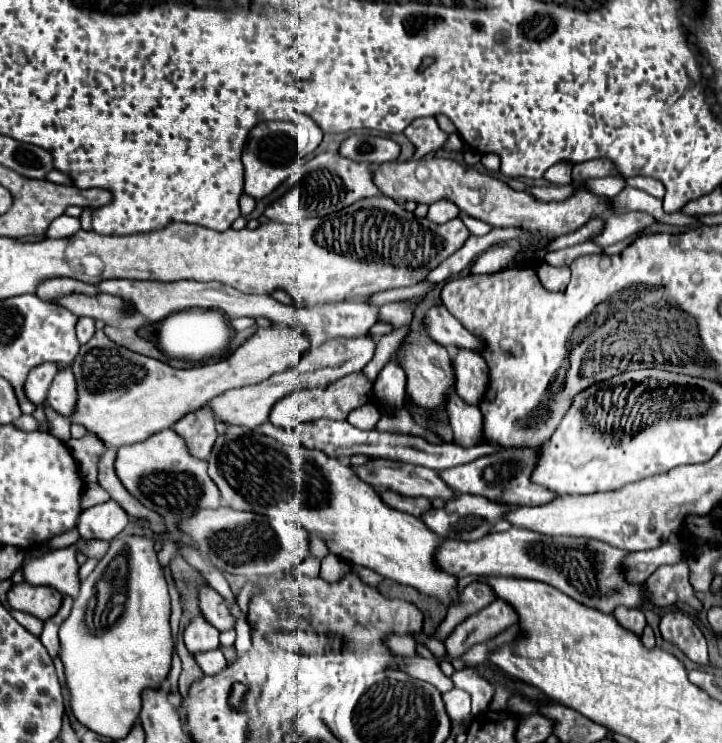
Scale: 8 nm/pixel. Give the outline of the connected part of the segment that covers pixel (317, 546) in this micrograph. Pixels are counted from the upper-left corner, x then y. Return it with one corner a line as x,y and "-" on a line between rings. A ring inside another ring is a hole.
311,536
309,538
310,540
310,553
314,555
315,557
322,560
328,553
328,547
326,546
326,543
315,536

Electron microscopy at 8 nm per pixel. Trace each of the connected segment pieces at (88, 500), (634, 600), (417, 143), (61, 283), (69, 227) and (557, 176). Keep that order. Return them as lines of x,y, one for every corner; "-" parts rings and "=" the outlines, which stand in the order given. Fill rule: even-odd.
86,484
84,486
84,492
82,492
82,510
92,508
96,504
102,504
106,500
110,500
110,496
108,496
108,492
100,484
=
510,528
500,534
486,534
482,540
464,542
464,540
446,540
434,552
434,564
444,572
464,578
478,574
496,574
512,578
530,578
550,586
556,586
566,596
576,602
598,608
604,614
610,614
620,604
642,604
642,584
626,584
618,564
626,556
624,550
618,550
610,544
584,538
568,536
536,536
534,532
522,532
522,528
=
434,117
416,118
405,130
405,136
414,144
416,150
412,160
420,160
432,151
442,148
448,134
438,128
=
52,278
52,280
40,282
36,288
36,294
42,300
52,302
54,296
62,296
62,292
90,292
90,294
94,294
94,290
96,290
96,286
86,284
86,282
78,282
72,278
=
58,216
52,222
52,238
68,238
72,234
76,234
80,230
80,220
72,218
72,216
=
554,164
554,168
548,168
544,174
546,180
556,180
556,184
570,184
572,182
572,168
570,164

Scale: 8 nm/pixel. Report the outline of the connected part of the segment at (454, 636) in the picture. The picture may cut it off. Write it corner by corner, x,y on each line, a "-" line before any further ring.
494,600
490,606
468,616
452,630
452,634
444,640
446,658
460,658
468,648
494,638
516,620
518,616
510,608
510,604
506,604
504,600

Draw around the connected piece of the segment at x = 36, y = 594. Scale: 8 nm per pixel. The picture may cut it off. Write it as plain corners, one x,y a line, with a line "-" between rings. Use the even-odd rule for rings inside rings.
22,582
22,584
14,584
10,588
8,604
10,604
10,608
28,612
44,622
58,612
58,608
62,604
62,594
50,586
30,586
30,584

